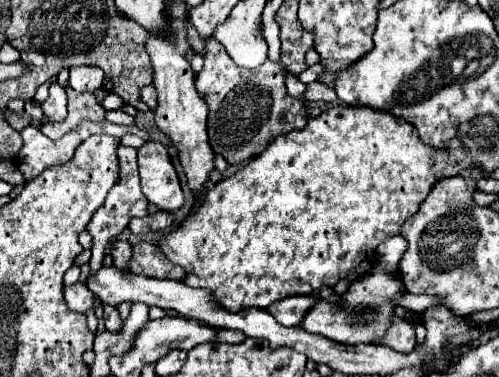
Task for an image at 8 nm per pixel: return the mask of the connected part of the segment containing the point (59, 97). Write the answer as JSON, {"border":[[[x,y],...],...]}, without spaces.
{"border":[[[56,81],[50,83],[50,95],[42,103],[42,111],[50,117],[52,123],[64,121],[66,115],[68,115],[68,111],[66,111],[66,91]]]}

